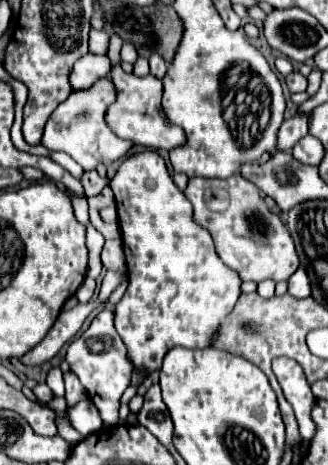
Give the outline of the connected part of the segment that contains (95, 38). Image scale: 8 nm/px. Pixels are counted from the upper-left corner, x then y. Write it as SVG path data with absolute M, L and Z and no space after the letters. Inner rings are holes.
M92 30L90 32L90 52L92 54L108 54L108 44L110 44L110 34L106 30Z

